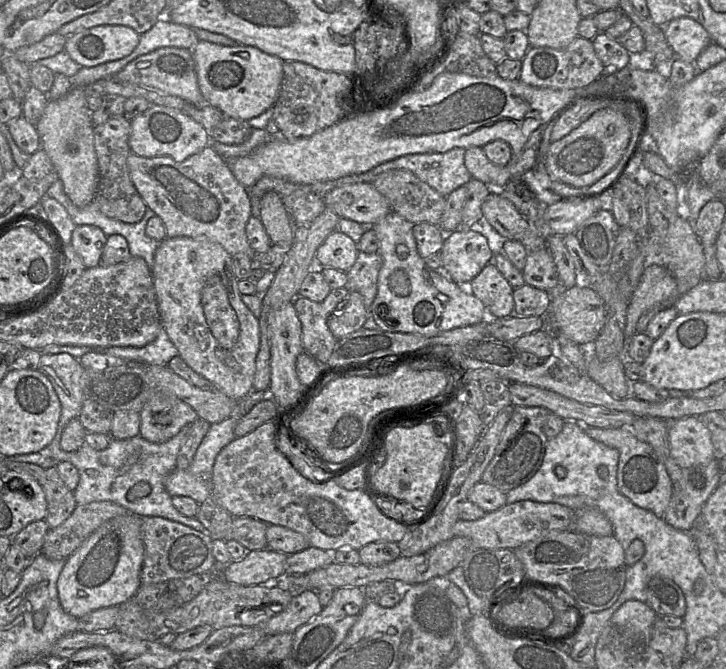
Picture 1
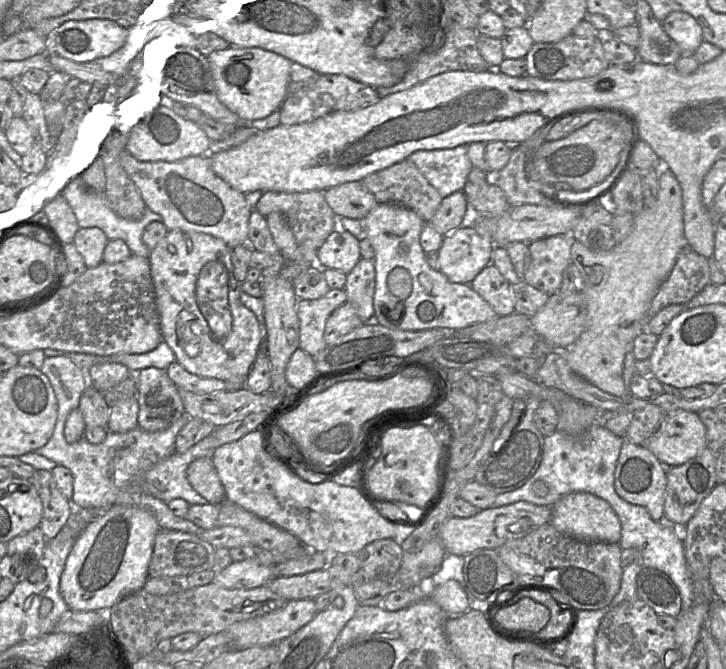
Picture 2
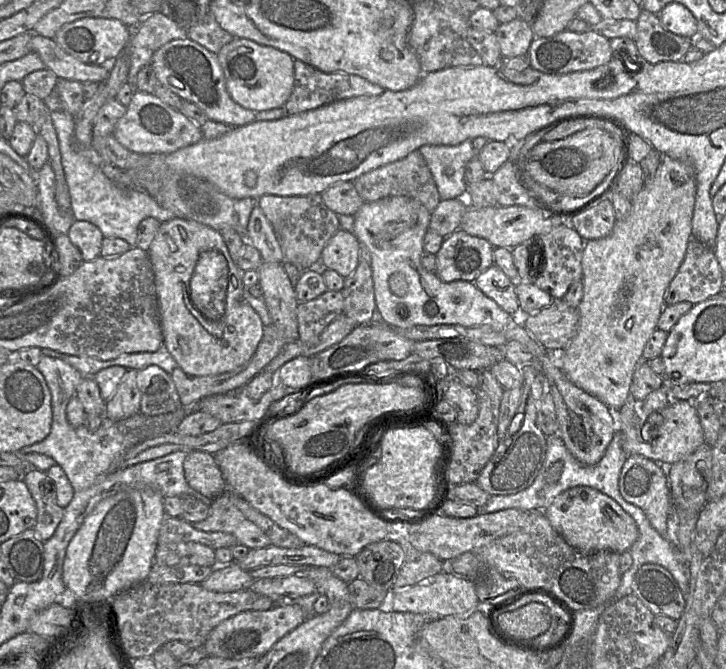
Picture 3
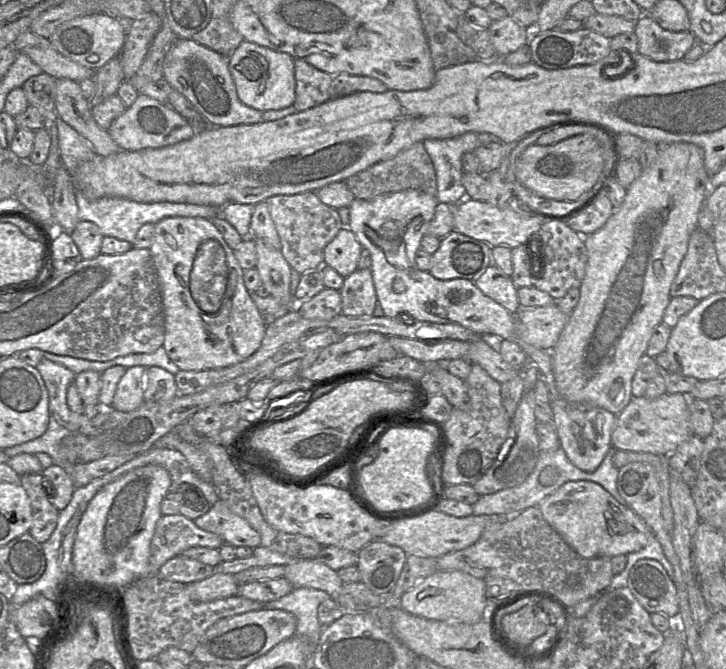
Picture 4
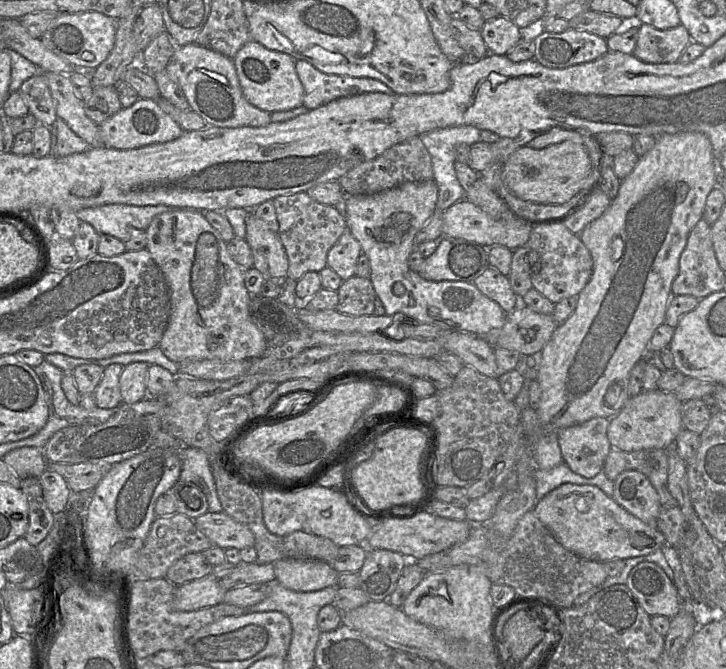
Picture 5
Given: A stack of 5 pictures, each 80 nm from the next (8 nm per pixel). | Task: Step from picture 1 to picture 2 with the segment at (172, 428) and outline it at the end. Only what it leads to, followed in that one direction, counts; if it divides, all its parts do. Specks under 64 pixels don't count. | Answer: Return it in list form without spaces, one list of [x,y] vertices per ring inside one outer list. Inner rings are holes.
[[[151,366],[132,373],[135,373],[137,380],[140,428],[151,432],[159,431],[180,417],[187,416],[179,389],[166,369]]]

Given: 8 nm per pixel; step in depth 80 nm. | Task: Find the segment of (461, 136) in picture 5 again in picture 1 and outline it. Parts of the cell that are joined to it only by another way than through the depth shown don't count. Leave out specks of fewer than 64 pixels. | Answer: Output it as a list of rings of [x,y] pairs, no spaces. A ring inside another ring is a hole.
[[[456,147],[445,153],[416,153],[400,156],[394,160],[384,162],[360,174],[352,174],[358,183],[372,183],[380,174],[396,169],[408,170],[420,180],[427,183],[443,196],[448,196],[460,186],[466,185],[472,178],[464,164],[465,148]]]

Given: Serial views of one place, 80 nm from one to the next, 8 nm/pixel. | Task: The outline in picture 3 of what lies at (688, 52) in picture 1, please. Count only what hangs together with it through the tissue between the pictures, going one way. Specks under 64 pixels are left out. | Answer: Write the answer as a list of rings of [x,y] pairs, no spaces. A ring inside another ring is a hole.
[[[676,2],[669,3],[658,16],[666,30],[692,40],[698,36],[697,21],[684,5]]]

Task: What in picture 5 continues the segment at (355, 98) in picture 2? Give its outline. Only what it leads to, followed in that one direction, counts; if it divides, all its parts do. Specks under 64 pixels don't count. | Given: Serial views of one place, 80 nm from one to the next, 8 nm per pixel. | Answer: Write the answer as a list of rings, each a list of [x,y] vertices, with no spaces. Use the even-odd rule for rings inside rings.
[[[305,60],[295,62],[296,72],[304,88],[302,105],[308,110],[338,98],[362,93],[394,93],[391,88],[376,79],[325,74]]]

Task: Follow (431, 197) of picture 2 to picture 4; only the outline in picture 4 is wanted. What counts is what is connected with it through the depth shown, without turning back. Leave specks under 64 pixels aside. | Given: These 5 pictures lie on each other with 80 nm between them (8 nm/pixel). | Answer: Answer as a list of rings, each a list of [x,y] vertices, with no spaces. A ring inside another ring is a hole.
[[[421,141],[400,151],[391,159],[380,161],[363,171],[356,173],[347,178],[345,183],[355,198],[361,200],[370,200],[381,195],[405,190],[418,190],[435,197],[437,196],[435,169],[432,160]]]

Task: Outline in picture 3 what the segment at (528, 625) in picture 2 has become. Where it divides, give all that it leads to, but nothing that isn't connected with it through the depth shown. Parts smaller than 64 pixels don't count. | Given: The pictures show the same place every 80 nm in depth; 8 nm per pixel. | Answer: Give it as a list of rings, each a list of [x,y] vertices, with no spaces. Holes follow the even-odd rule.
[[[531,602],[516,610],[502,612],[498,621],[501,628],[510,636],[536,641],[539,635],[548,630],[551,616],[545,605]]]

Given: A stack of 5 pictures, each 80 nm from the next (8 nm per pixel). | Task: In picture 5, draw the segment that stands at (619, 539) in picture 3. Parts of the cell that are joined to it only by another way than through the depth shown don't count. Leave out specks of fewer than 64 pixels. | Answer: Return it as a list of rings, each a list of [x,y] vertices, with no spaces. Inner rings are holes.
[[[565,483],[539,499],[533,512],[567,550],[592,561],[643,556],[666,544],[664,535],[645,524],[594,485]]]

